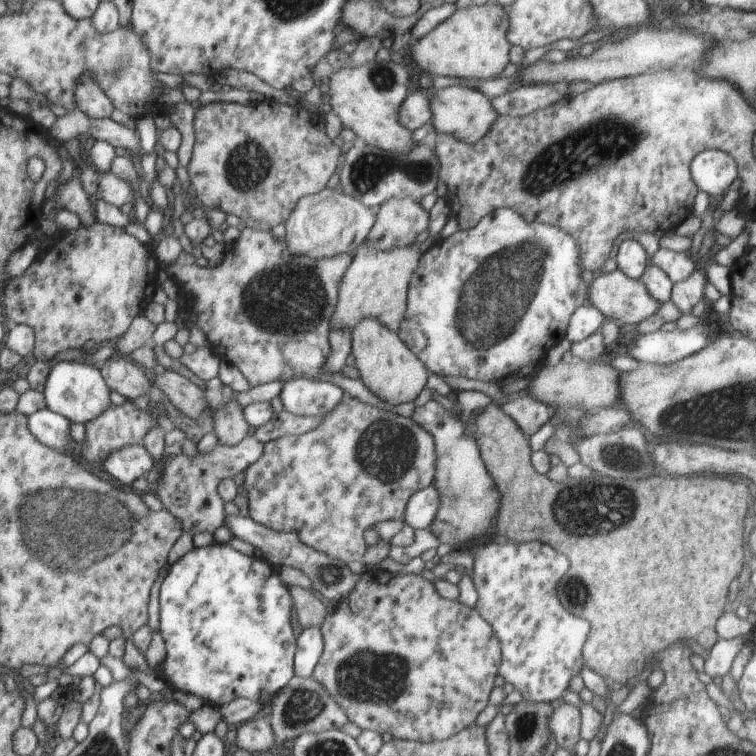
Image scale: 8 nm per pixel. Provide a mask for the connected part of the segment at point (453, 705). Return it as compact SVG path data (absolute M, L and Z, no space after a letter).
M374 569L362 574L356 588L344 600L336 604L334 612L326 613L326 620L321 626L321 634L324 642L322 656L312 672L312 677L318 684L326 688L326 692L334 699L334 702L346 713L349 721L356 724L362 730L371 730L377 733L390 732L394 739L420 741L429 743L442 741L452 734L459 733L475 722L476 717L486 706L490 694L494 689L494 678L498 675L501 663L500 642L492 630L489 622L486 622L475 608L461 604L457 600L448 600L439 597L434 590L433 582L424 578L406 574L398 576L383 569Z

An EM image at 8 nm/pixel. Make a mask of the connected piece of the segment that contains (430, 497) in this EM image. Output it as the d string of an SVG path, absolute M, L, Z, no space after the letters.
M431 484L428 488L415 492L410 497L403 522L414 530L430 529L438 508L440 508L440 494L436 490L436 484Z

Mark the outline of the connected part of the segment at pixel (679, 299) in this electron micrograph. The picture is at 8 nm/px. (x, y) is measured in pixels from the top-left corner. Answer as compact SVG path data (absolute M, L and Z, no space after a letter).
M698 268L686 280L673 283L671 300L683 315L690 314L692 308L702 300L704 286L708 282L706 272L704 273L705 275Z

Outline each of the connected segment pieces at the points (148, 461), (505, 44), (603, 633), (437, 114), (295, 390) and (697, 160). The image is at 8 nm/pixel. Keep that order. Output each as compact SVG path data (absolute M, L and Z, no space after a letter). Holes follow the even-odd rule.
M132 444L114 453L102 462L100 469L107 474L109 478L118 480L122 484L130 484L152 472L154 460L143 445Z
M491 1L484 6L456 9L456 12L431 30L418 38L411 48L412 63L423 73L432 76L448 76L467 79L498 78L508 66L512 45L506 38L508 30L508 13L502 6Z
M493 402L482 411L474 412L471 421L481 458L502 498L502 508L498 508L493 529L507 541L540 541L556 550L560 546L560 552L568 556L570 570L558 582L556 592L568 612L590 622L590 634L582 649L586 666L609 684L618 682L627 686L638 680L648 658L654 658L672 644L691 640L703 652L711 649L712 646L702 645L710 634L716 634L710 630L728 607L727 599L731 595L728 584L740 574L744 564L744 516L752 501L748 486L713 474L668 478L664 472L664 476L640 480L600 474L584 478L568 476L555 483L534 470L529 438L504 414L500 405ZM622 494L628 494L626 502L622 502ZM562 526L570 526L570 532Z
M462 85L439 88L430 92L430 110L432 125L436 133L449 134L464 144L474 144L488 134L492 124L496 122L496 114L491 98L479 91Z
M289 380L280 390L284 410L304 418L330 414L342 401L344 391L332 382L317 380Z
M708 149L694 156L690 174L697 186L708 196L722 196L738 176L734 158L720 149Z

